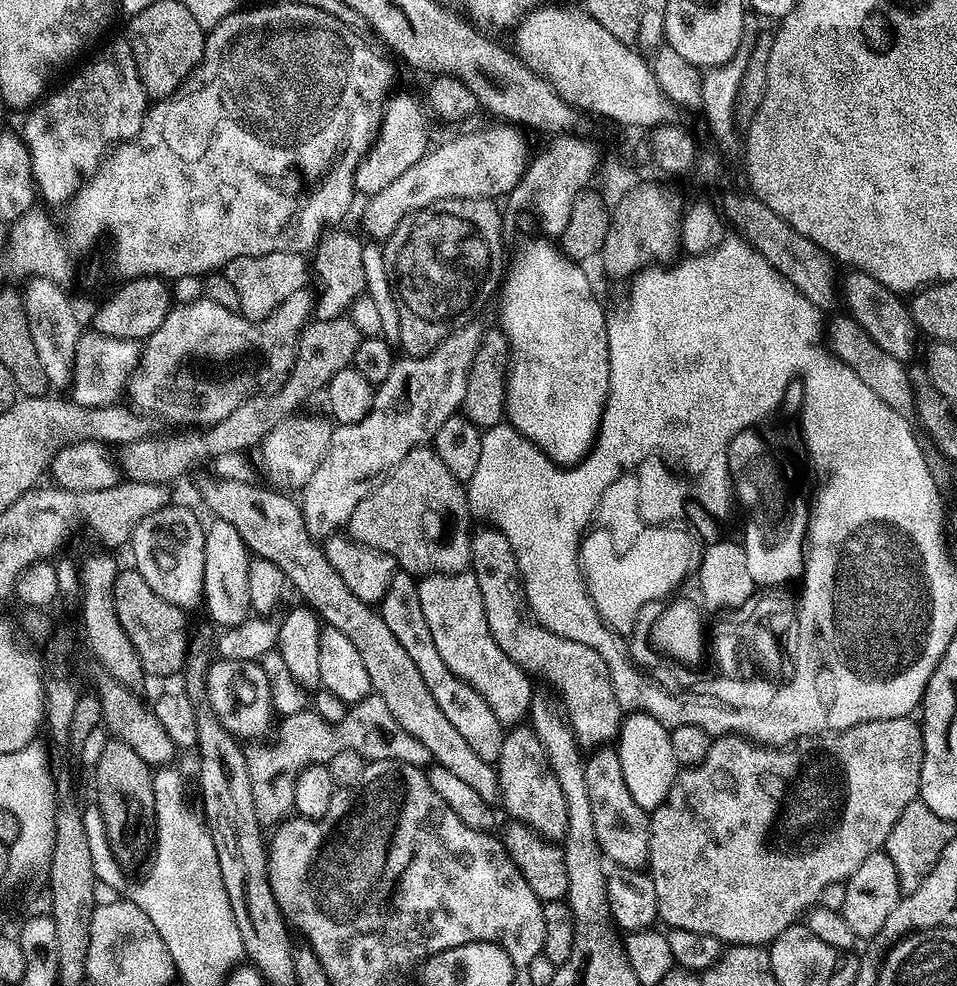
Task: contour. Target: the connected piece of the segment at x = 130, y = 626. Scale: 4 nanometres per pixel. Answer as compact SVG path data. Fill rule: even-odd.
M135 570L117 571L112 590L114 610L122 630L126 630L126 638L130 638L130 646L134 646L134 654L138 654L138 662L142 662L145 673L152 676L172 676L184 667L184 658L188 653L190 627L184 622L185 609L166 602Z

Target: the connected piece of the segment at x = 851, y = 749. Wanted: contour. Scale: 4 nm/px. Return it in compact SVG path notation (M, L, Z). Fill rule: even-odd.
M903 716L902 718L886 718L885 720L871 720L870 722L862 722L855 724L853 728L845 728L842 732L817 732L814 736L801 736L799 740L787 746L769 746L750 740L746 736L739 734L725 734L717 736L710 746L710 754L706 754L706 758L702 758L700 764L681 767L677 772L674 782L670 786L670 794L665 800L651 809L650 819L648 821L648 862L646 871L652 877L654 882L654 898L656 899L656 915L659 923L668 928L681 928L682 930L698 930L698 934L714 934L714 938L723 940L725 945L734 944L758 944L761 946L771 945L772 941L778 938L778 934L782 934L782 930L792 927L807 913L808 909L813 907L819 901L822 890L826 890L826 886L831 884L844 884L854 874L854 870L858 870L858 866L862 866L862 862L866 862L866 858L870 858L870 854L881 851L883 849L886 838L890 834L890 830L894 830L894 822L898 822L898 818L902 814L902 810L906 810L906 806L910 806L915 802L920 794L920 779L922 778L922 762L924 761L924 733L919 723L915 724L912 716Z

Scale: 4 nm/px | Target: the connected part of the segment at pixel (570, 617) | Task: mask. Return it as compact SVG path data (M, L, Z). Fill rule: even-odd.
M501 422L481 431L482 455L474 469L474 478L466 482L468 493L468 511L473 517L481 516L484 522L506 534L510 550L518 562L520 577L524 583L526 608L534 617L535 623L549 628L554 634L571 640L581 639L580 620L587 616L596 616L596 607L588 593L588 581L580 563L580 546L586 529L593 523L596 509L600 506L602 494L610 485L606 480L606 458L589 452L578 464L561 466L555 464L534 442L513 428L507 422Z

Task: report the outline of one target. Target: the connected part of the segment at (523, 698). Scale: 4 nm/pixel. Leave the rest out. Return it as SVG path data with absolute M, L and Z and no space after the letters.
M470 570L455 572L454 574L434 574L427 575L417 583L418 602L422 602L422 614L426 614L426 626L430 626L430 638L434 638L434 647L438 650L438 655L442 657L442 662L458 674L482 698L486 698L486 706L498 718L498 722L505 726L516 726L527 717L528 712L532 709L532 694L534 691L533 681L529 673L523 672L514 661L506 658L502 654L502 646L494 642L490 634L490 626L486 626L486 610L482 606L482 590L478 590L478 582Z

